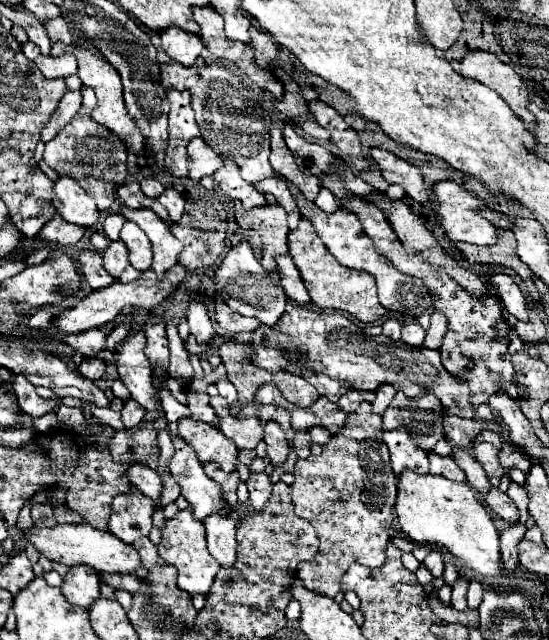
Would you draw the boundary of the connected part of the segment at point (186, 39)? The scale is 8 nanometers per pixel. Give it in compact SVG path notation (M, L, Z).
M175 25L161 31L161 45L173 61L177 61L185 67L195 65L197 57L201 55L201 49L203 49L203 43L199 41L199 37L195 33L187 33Z

